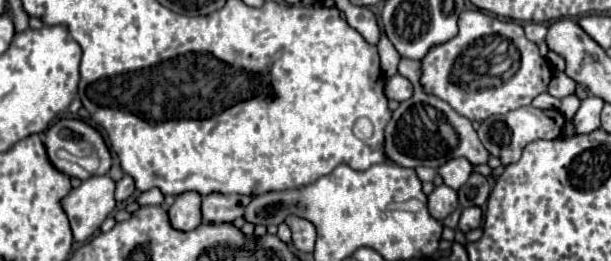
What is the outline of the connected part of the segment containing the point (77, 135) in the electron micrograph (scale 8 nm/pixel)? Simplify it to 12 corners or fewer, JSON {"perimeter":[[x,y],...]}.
{"perimeter":[[60,118],[44,132],[50,162],[56,150],[78,158],[96,154],[96,174],[112,166],[102,134],[80,118]]}

